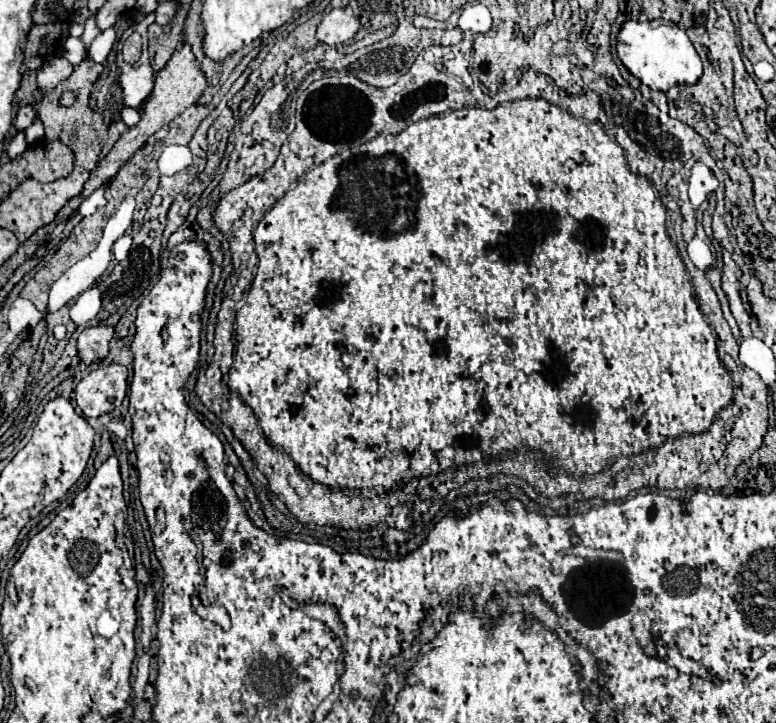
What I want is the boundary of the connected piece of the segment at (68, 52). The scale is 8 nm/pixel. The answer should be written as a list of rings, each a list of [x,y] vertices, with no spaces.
[[[67,38],[65,44],[63,44],[63,56],[71,62],[71,64],[81,64],[87,56],[87,50],[85,50],[85,44],[81,38]]]

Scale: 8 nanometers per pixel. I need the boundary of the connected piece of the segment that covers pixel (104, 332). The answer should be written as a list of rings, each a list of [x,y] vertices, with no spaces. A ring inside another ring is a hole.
[[[95,326],[87,328],[81,332],[77,338],[77,350],[79,358],[83,364],[93,364],[95,360],[101,360],[109,352],[109,340],[113,338],[113,328],[111,326]]]

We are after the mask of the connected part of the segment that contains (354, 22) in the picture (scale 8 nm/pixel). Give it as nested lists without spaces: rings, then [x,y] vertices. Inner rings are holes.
[[[335,8],[329,14],[325,14],[321,24],[317,26],[315,38],[323,44],[335,46],[351,40],[357,34],[357,30],[359,30],[359,20],[345,8]]]

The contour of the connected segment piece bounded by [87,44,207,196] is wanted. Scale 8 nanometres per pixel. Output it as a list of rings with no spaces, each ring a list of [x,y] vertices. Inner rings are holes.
[[[183,44],[179,50],[173,52],[171,60],[169,60],[169,62],[165,64],[165,68],[157,74],[157,78],[155,78],[155,88],[153,88],[151,96],[147,98],[147,102],[145,102],[143,108],[141,108],[141,116],[143,116],[141,122],[139,122],[137,126],[129,128],[127,134],[117,140],[117,144],[113,146],[113,150],[97,164],[97,168],[91,170],[91,176],[89,176],[89,180],[87,180],[87,196],[89,196],[91,192],[95,192],[101,184],[109,182],[109,180],[119,172],[119,168],[121,168],[139,148],[143,148],[143,144],[147,142],[149,136],[153,136],[157,130],[161,130],[161,128],[167,126],[171,120],[175,120],[185,108],[189,108],[191,104],[195,104],[195,102],[201,98],[201,92],[205,92],[205,90],[207,90],[207,78],[205,78],[205,74],[201,72],[201,66],[199,66],[197,58],[193,56],[191,46],[189,46],[189,44]]]

